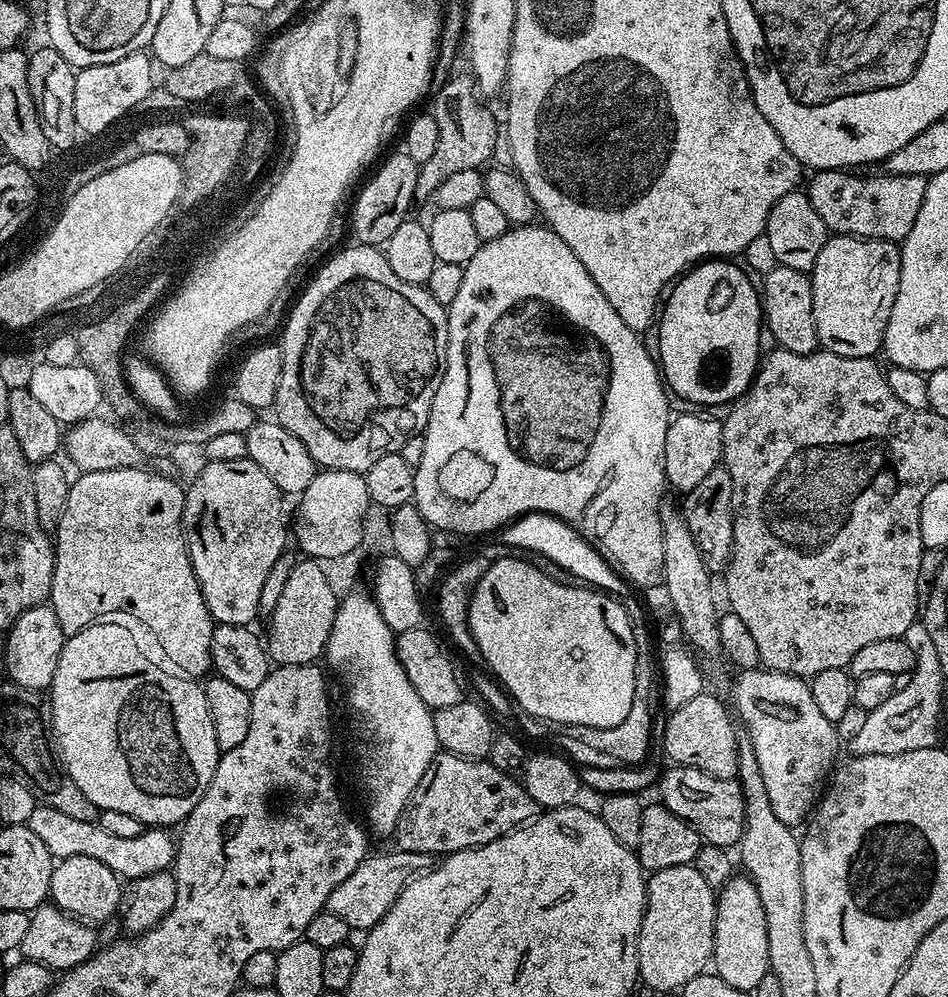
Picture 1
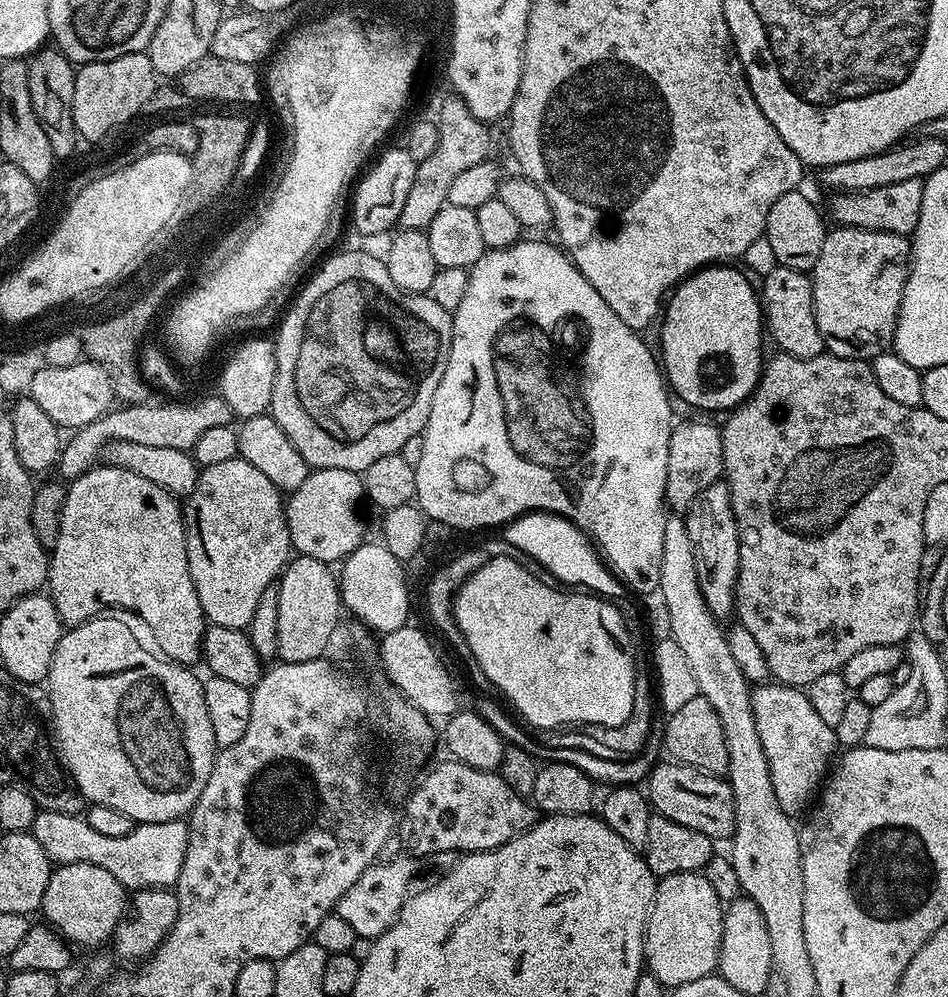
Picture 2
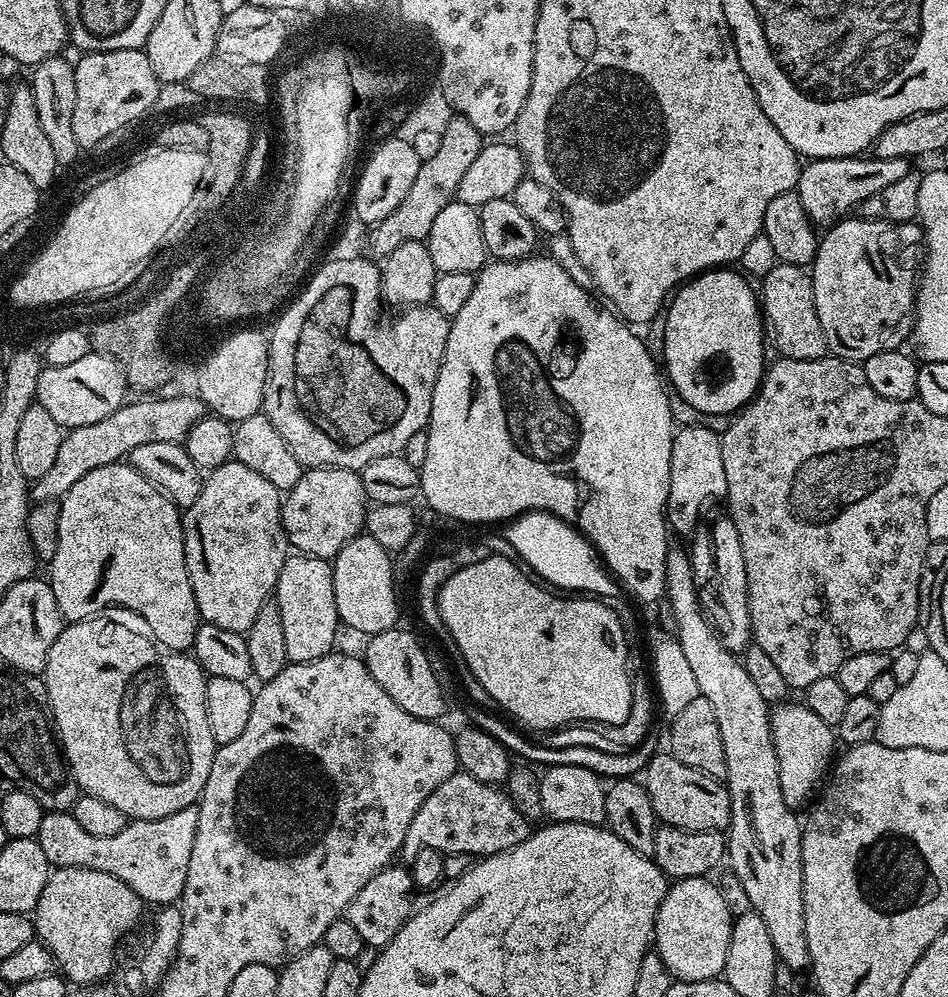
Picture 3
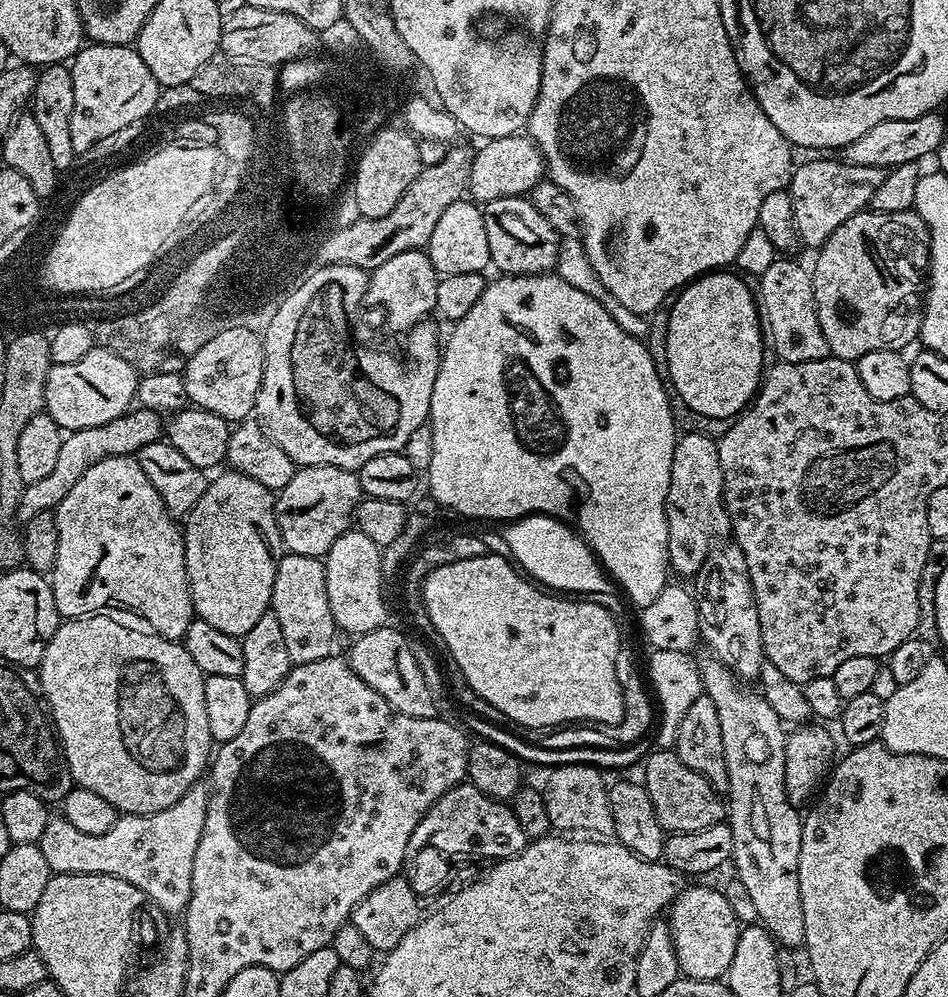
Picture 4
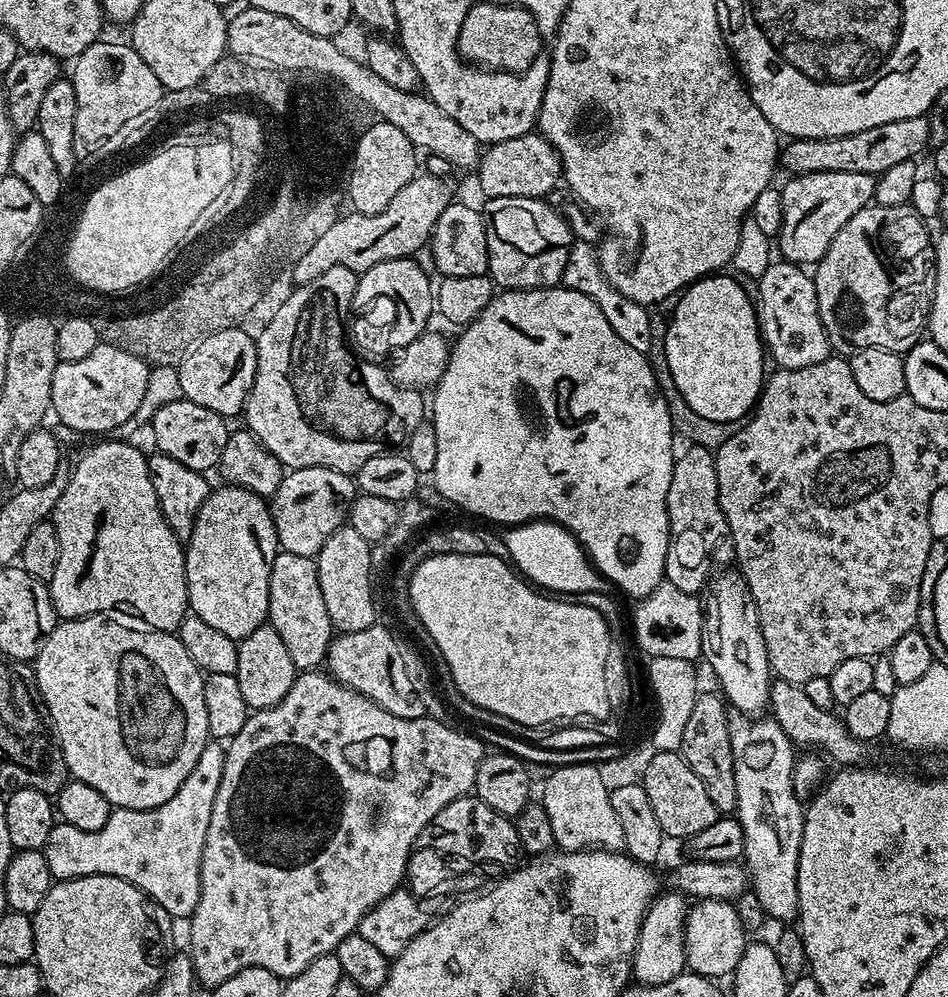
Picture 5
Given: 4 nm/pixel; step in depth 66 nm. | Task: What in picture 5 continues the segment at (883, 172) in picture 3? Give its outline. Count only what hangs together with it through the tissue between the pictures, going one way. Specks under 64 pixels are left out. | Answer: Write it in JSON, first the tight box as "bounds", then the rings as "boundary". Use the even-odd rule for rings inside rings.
{"bounds":[778,170,877,266],"boundary":[[[830,170],[829,172],[815,172],[814,174],[802,174],[792,176],[788,185],[780,188],[782,194],[782,226],[778,237],[778,252],[789,264],[801,266],[815,266],[830,250],[830,242],[858,210],[869,207],[876,195],[877,177],[870,174],[858,174],[847,170]]]}

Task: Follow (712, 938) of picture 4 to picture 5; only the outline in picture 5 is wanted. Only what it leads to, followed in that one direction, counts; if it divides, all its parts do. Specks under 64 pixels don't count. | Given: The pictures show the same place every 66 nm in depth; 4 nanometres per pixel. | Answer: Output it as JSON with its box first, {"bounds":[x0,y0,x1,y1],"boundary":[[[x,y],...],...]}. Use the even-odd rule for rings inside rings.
{"bounds":[684,900,746,978],"boundary":[[[696,900],[689,907],[688,917],[684,919],[684,963],[687,971],[709,978],[731,977],[738,966],[738,958],[742,958],[745,943],[746,931],[736,913],[735,903],[727,900]]]}

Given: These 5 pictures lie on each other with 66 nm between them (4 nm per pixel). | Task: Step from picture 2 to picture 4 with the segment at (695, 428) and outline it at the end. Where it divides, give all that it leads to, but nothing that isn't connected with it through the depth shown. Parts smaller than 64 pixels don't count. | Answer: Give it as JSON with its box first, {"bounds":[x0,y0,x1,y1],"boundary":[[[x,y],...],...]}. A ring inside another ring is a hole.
{"bounds":[664,432,729,577],"boundary":[[[684,432],[674,446],[674,458],[670,462],[670,490],[664,513],[668,519],[668,562],[673,573],[695,577],[702,562],[714,547],[712,539],[729,531],[728,511],[724,509],[724,483],[722,466],[718,462],[718,443],[713,437],[697,432]]]}

